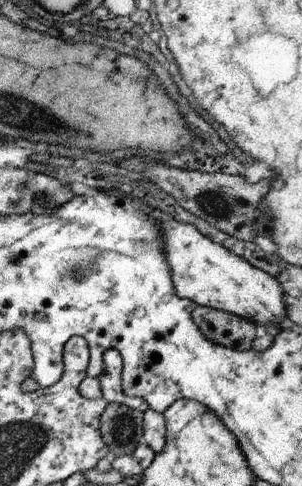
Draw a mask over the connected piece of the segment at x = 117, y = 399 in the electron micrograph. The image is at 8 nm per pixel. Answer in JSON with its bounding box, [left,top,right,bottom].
[97,352,149,412]

